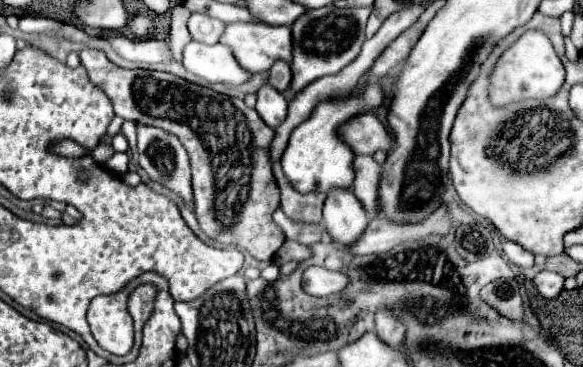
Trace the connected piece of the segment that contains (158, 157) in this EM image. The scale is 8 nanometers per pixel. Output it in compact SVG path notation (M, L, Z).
M138 126L138 160L140 166L148 172L150 180L160 182L164 188L172 190L174 194L178 194L182 198L182 202L188 208L194 208L194 198L192 198L192 186L190 186L190 164L188 164L188 154L184 150L184 146L180 144L180 140L160 128L152 128L152 126Z

